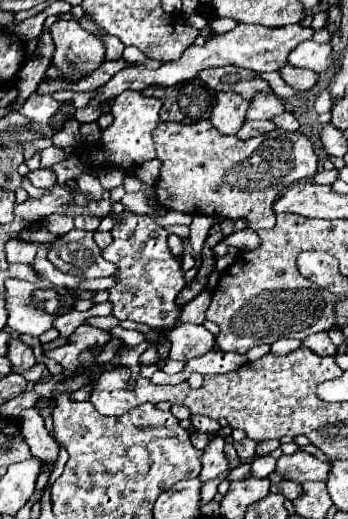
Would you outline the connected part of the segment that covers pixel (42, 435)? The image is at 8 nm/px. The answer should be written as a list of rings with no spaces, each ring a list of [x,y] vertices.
[[[38,404],[20,412],[20,432],[24,442],[30,446],[32,456],[40,458],[44,464],[58,458],[58,442],[44,428],[44,418],[38,410]]]

